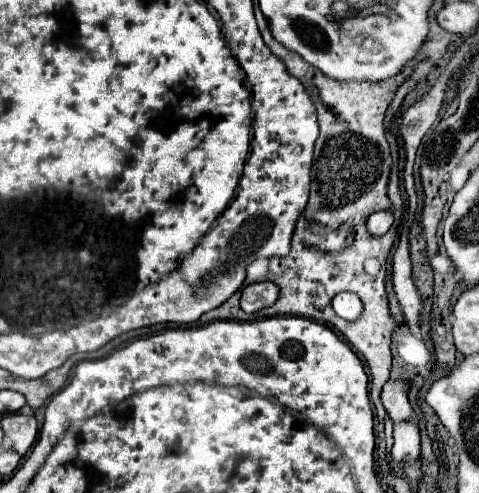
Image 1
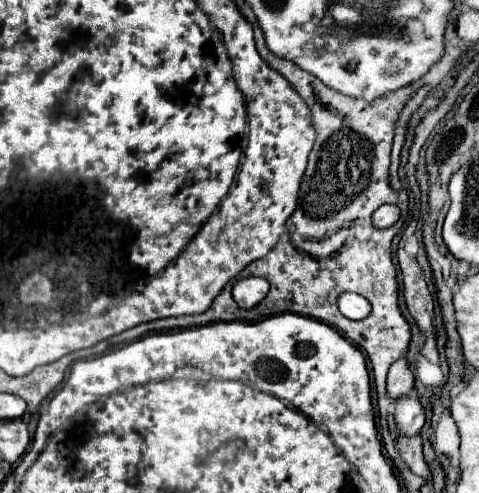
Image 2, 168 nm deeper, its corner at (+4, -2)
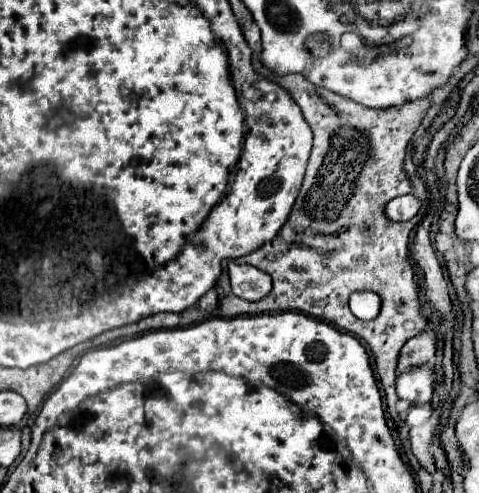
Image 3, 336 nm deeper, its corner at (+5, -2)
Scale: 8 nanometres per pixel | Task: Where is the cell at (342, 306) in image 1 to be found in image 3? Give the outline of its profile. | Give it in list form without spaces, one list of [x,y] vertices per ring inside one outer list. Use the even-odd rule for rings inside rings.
[[[354,292],[350,296],[350,310],[360,320],[372,320],[380,312],[380,298],[374,292]]]

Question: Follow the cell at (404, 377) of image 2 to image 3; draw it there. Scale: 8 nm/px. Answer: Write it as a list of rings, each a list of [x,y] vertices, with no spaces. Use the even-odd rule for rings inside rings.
[[[426,328],[426,330],[422,332],[422,336],[412,338],[412,340],[400,350],[396,374],[400,376],[400,374],[404,374],[404,372],[410,370],[410,368],[428,364],[428,362],[434,358],[434,352],[436,352],[436,336],[434,336],[434,332],[432,332],[430,328]]]

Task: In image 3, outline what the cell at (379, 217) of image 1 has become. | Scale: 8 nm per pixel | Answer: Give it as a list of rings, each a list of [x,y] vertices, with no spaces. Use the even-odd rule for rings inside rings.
[[[406,194],[406,196],[398,196],[398,198],[390,200],[386,204],[384,214],[390,222],[402,222],[402,220],[410,220],[418,210],[420,210],[420,202],[414,196]]]

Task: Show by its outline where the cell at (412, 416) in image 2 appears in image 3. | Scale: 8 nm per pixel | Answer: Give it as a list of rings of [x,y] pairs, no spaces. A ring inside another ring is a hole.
[[[426,364],[420,368],[410,368],[396,378],[396,394],[400,400],[422,404],[430,402],[434,390],[434,370]]]

